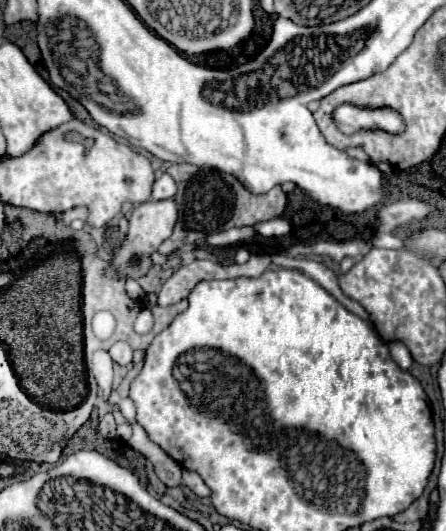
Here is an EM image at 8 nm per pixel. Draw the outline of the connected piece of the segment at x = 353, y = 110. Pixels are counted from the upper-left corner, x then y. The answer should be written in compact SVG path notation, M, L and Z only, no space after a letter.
M340 105L334 111L334 119L342 133L354 133L360 129L382 129L386 133L404 131L404 119L394 109L362 109L354 105Z

